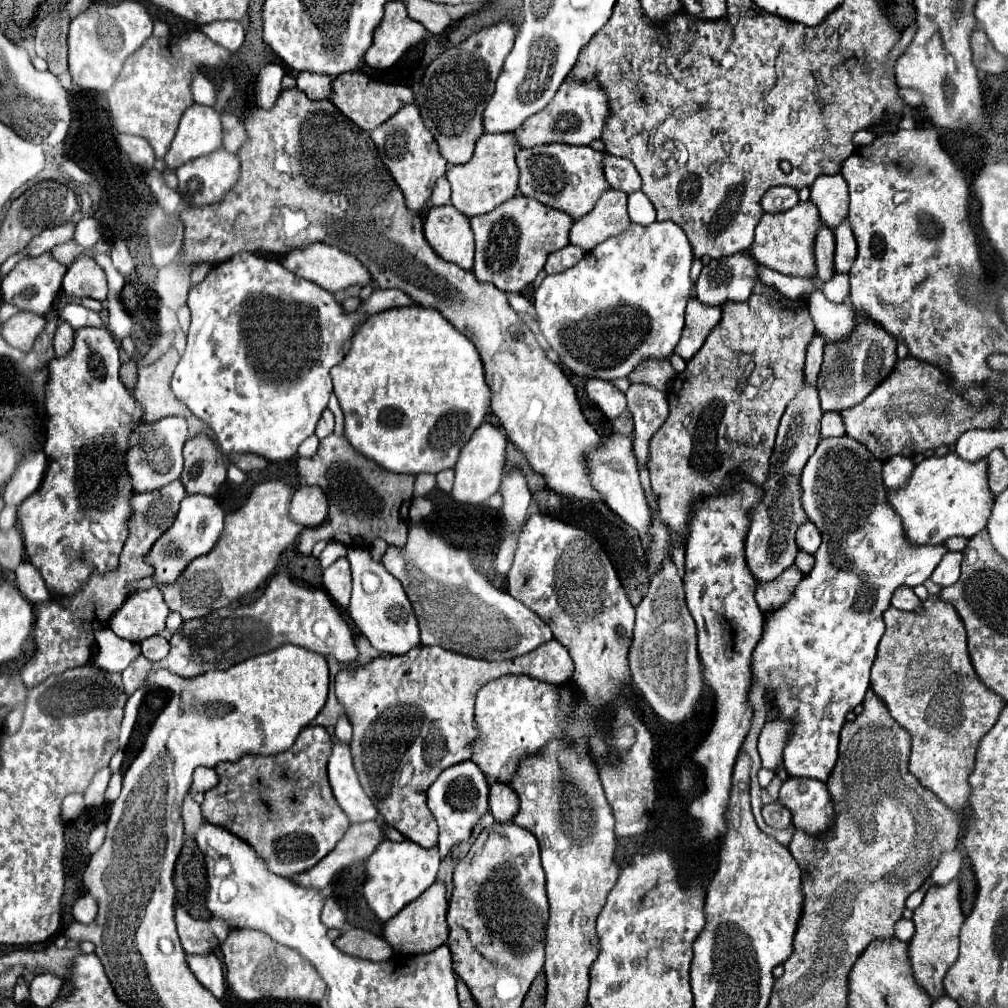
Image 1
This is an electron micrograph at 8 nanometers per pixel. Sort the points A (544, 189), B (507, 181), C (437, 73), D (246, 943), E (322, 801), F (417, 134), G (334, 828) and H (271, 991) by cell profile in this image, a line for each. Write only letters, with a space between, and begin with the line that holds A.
A
B
C
D H
E G
F

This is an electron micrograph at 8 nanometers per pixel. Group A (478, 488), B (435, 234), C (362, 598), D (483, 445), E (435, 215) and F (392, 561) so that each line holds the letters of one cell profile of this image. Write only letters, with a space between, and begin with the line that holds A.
A D
B E
C
F

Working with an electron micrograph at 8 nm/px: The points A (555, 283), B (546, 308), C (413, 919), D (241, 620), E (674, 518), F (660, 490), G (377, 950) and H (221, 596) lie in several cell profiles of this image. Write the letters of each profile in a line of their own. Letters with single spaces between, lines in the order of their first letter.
A B
C
D
E F
G
H

